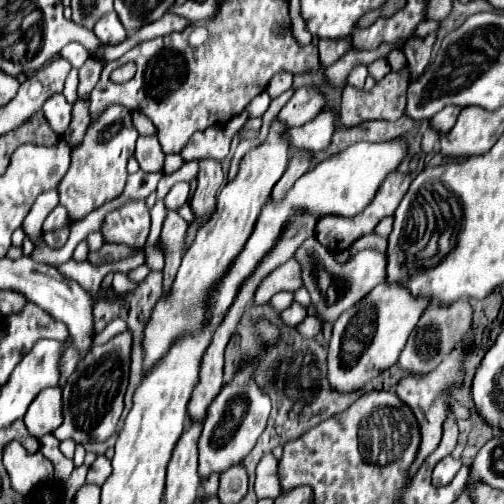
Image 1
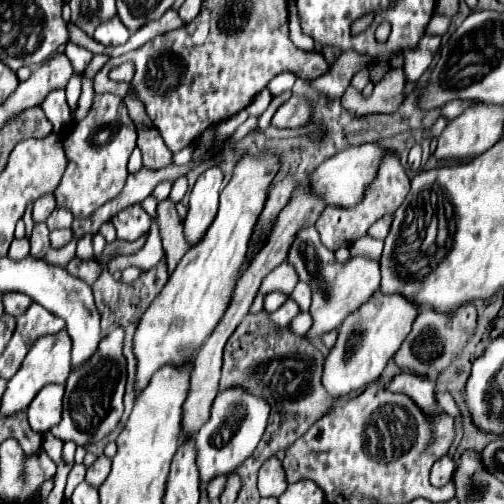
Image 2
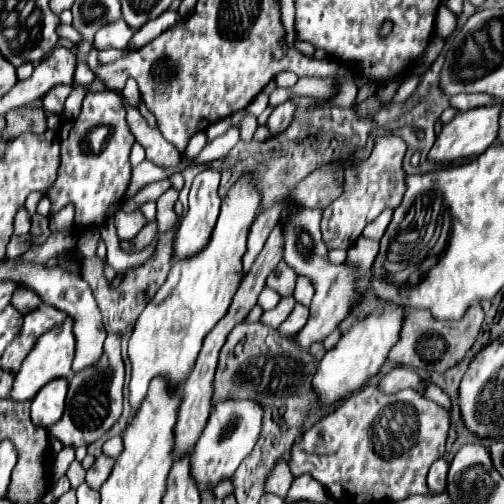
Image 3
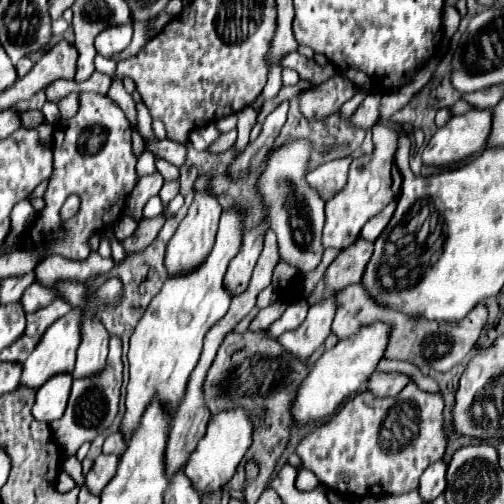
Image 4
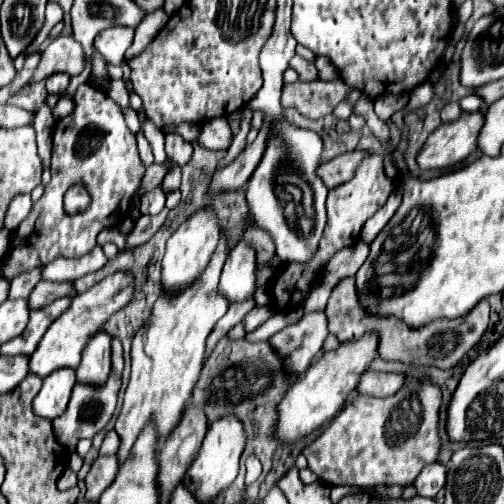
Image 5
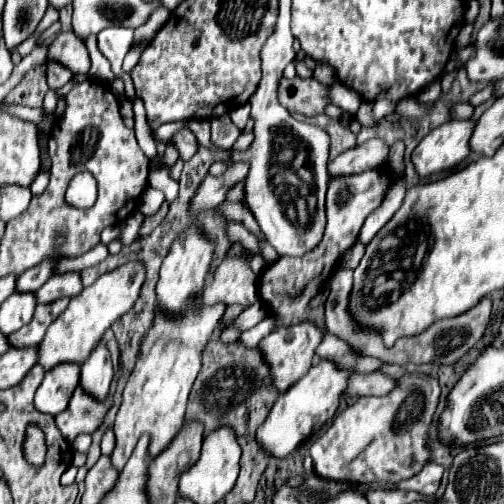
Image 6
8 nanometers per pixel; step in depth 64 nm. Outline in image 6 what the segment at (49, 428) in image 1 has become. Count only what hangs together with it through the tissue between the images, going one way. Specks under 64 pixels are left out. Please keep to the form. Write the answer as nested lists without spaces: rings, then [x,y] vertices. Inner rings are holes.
[[[58,364],[44,374],[40,388],[36,390],[34,404],[40,412],[56,416],[68,406],[72,392],[80,382],[80,364]]]

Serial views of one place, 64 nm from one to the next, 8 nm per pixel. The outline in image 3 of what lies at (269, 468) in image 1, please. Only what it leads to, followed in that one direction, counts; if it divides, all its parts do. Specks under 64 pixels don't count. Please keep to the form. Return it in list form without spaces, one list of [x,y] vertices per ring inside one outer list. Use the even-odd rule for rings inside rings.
[[[280,460],[280,462],[274,466],[274,470],[268,474],[266,492],[272,492],[272,494],[278,494],[280,498],[286,498],[292,480],[294,480],[294,476],[292,476],[292,472],[290,472],[288,462]]]

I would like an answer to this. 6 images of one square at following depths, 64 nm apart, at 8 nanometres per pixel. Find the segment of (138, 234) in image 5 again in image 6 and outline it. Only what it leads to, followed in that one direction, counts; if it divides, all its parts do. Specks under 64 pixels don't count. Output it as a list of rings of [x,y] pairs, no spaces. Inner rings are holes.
[[[164,202],[156,214],[152,214],[152,216],[148,216],[148,218],[146,218],[146,222],[144,222],[142,230],[140,230],[140,236],[150,234],[150,232],[152,232],[152,230],[162,222],[162,220],[164,220],[164,216],[166,216],[166,214],[168,214],[168,202]]]

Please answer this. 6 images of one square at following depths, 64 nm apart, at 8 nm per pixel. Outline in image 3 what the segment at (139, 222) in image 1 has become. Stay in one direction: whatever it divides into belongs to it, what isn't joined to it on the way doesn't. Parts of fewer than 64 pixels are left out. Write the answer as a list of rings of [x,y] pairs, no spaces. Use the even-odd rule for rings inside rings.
[[[118,210],[114,214],[114,222],[116,222],[116,228],[118,228],[118,238],[120,240],[132,240],[142,230],[142,226],[146,224],[146,218],[142,216],[142,212],[126,214],[126,212]]]

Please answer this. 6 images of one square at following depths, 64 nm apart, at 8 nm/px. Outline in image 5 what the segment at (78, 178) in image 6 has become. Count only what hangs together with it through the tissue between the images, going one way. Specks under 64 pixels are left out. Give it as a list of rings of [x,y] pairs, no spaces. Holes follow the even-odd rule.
[[[76,182],[70,186],[70,190],[64,196],[64,210],[68,214],[76,214],[82,212],[84,208],[88,208],[92,202],[92,196],[88,192],[88,188],[84,188],[84,182]]]

